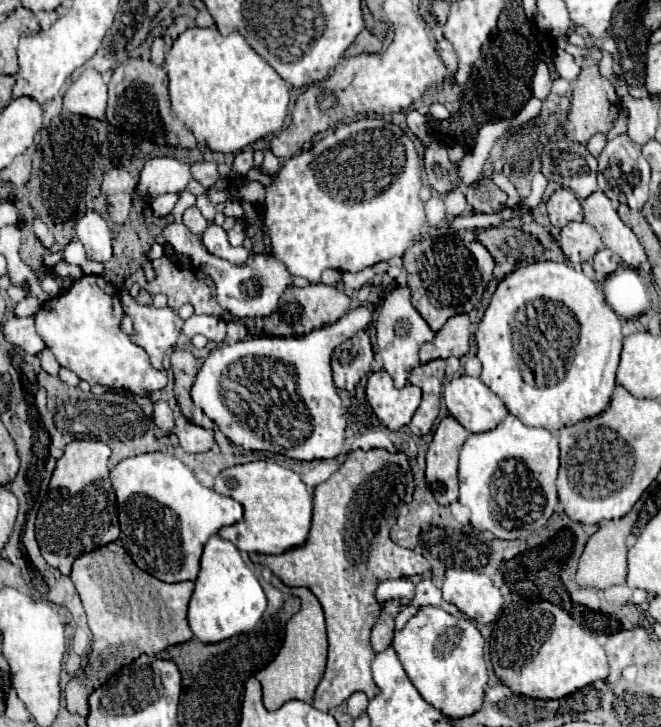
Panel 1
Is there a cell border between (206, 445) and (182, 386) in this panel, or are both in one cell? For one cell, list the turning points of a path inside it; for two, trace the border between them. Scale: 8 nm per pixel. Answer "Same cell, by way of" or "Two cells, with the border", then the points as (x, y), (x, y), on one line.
Two cells, with the border (179, 415), (183, 415), (185, 418), (187, 418), (187, 420), (189, 420), (189, 422), (193, 422), (193, 424), (201, 426), (201, 428), (212, 430)

